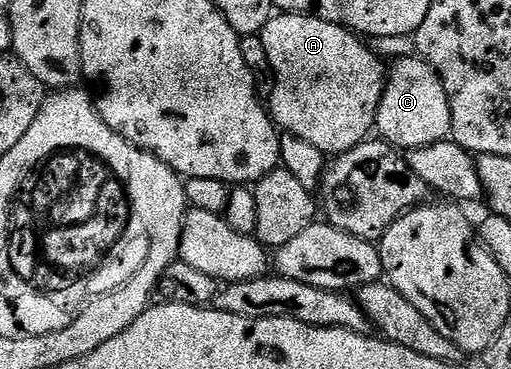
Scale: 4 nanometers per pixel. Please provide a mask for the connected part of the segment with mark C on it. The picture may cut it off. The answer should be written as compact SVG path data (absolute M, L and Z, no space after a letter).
M410 56L390 66L387 86L383 88L383 98L375 116L378 136L400 151L420 149L448 140L451 135L449 99L437 71L422 57Z

